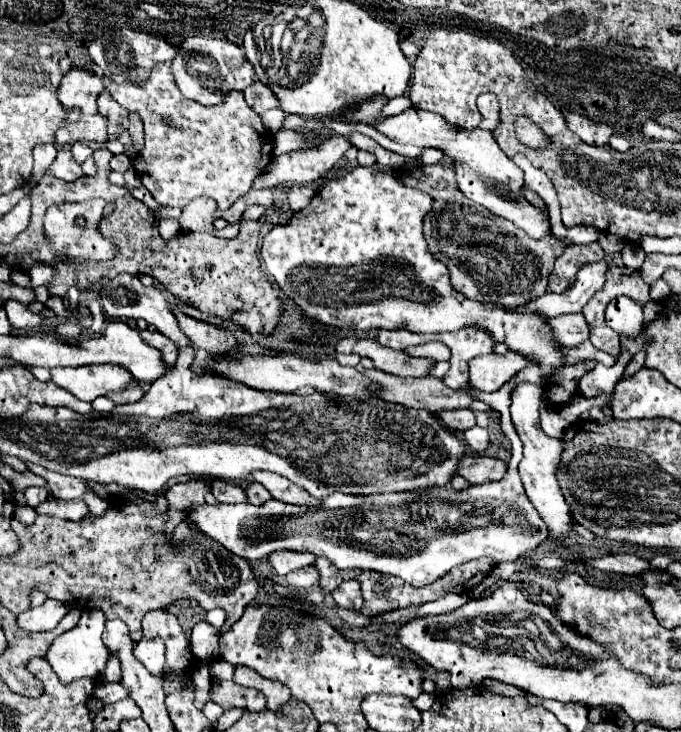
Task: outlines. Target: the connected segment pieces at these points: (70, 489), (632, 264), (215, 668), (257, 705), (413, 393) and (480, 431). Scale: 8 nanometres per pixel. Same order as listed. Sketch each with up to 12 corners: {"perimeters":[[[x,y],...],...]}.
{"perimeters":[[[40,466],[30,472],[46,478],[54,498],[78,500],[94,492],[82,478]],[[638,247],[622,251],[624,265],[634,271],[641,268],[646,253]],[[224,660],[209,665],[212,678],[231,680],[234,666]],[[212,680],[212,700],[224,710],[264,710],[258,690]],[[378,368],[364,376],[380,384],[378,398],[430,412],[468,408],[466,384],[442,378],[396,378]],[[474,426],[466,430],[466,444],[484,452],[490,444],[488,430]]]}

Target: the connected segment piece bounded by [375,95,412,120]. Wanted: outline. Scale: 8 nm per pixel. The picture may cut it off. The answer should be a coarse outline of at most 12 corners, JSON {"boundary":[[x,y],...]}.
{"boundary":[[398,96],[389,100],[382,109],[380,120],[400,114],[411,106],[408,96]]}

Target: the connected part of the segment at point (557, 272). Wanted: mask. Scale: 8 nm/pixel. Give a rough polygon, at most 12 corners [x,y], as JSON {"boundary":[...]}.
{"boundary":[[598,242],[570,246],[556,260],[550,290],[562,294],[582,264],[602,260]]}

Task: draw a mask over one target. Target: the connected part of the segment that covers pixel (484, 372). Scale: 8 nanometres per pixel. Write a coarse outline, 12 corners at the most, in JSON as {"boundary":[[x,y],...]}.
{"boundary":[[512,354],[476,356],[470,384],[496,392],[528,364]]}

